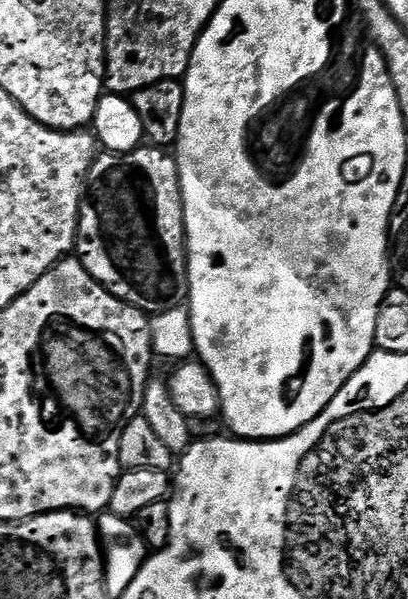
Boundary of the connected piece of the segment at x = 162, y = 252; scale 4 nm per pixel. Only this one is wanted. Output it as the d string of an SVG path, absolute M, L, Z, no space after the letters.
M140 145L130 155L103 153L87 174L83 204L79 206L77 258L83 267L113 297L147 312L159 315L188 302L187 234L179 167L170 150L154 145Z

